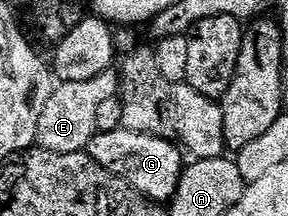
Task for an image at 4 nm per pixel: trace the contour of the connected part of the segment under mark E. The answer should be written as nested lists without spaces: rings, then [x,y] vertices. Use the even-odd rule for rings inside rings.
[[[108,70],[89,78],[89,82],[69,82],[52,87],[51,96],[41,110],[37,126],[37,144],[46,152],[73,154],[83,152],[99,132],[97,109],[104,102],[116,99],[119,94],[119,76]]]

